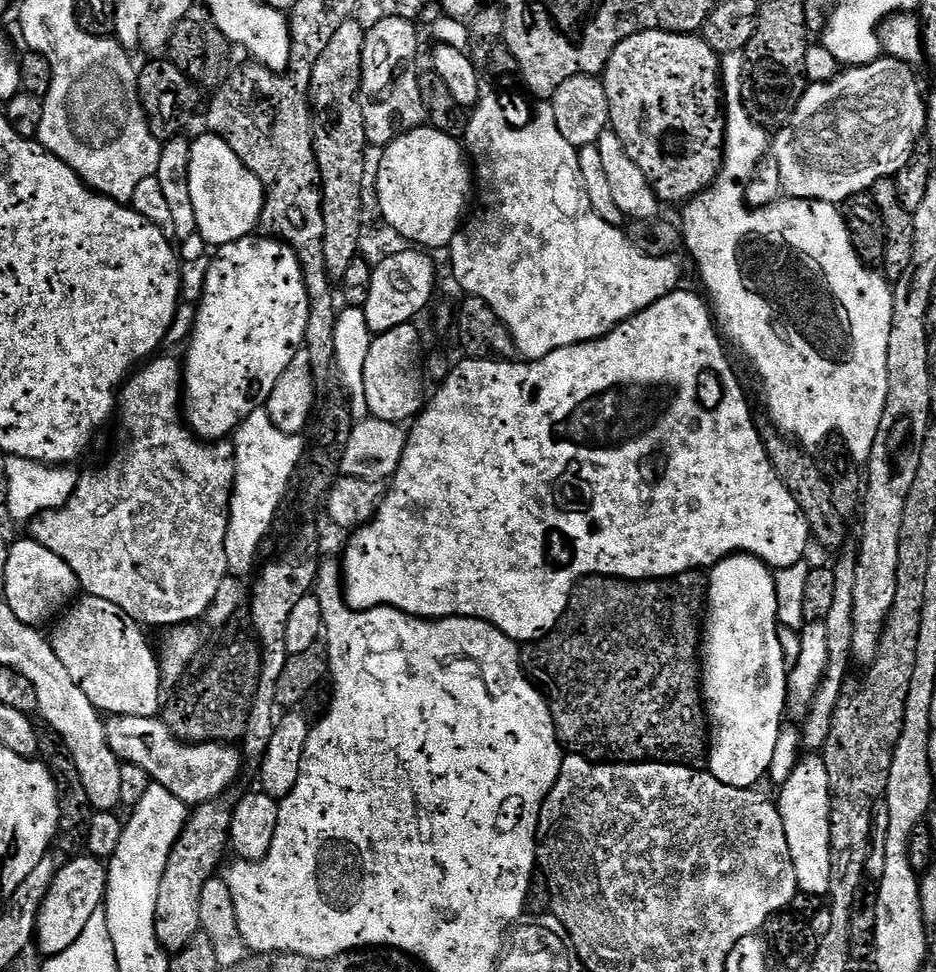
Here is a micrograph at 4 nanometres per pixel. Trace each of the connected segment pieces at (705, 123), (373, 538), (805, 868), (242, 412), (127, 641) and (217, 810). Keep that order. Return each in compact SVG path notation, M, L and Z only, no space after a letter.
M639 32L633 36L626 37L616 47L614 54L610 54L610 62L604 68L602 79L606 98L608 99L608 123L611 131L618 134L622 146L626 146L626 154L634 158L634 166L646 174L646 178L652 184L652 188L665 205L683 205L693 196L707 190L720 173L720 166L724 163L724 141L726 139L726 120L722 115L722 92L720 96L720 60L716 57L717 49L709 44L707 39L700 34L689 34L686 32Z
M677 290L677 291L674 291L674 292L669 292L669 293L668 293L668 295L666 295L666 296L663 296L663 297L662 297L662 298L658 298L658 299L657 299L657 300L656 300L656 301L654 301L654 302L653 302L653 303L652 303L652 304L651 304L651 305L650 305L650 306L646 306L646 310L642 310L642 311L641 311L641 312L637 312L637 313L636 313L636 315L634 315L634 316L632 316L632 317L630 317L630 319L629 319L629 320L623 320L623 322L621 322L621 324L620 324L620 325L619 325L619 326L618 326L618 327L616 327L616 328L612 328L612 329L610 329L610 330L609 330L609 331L608 331L608 332L607 332L607 334L606 334L606 335L604 335L604 336L603 336L603 337L602 337L602 338L598 338L598 339L597 339L597 340L591 340L591 341L590 341L590 342L582 342L582 343L581 343L581 344L575 344L575 345L574 345L574 346L566 346L566 347L565 347L565 348L559 348L559 349L558 349L558 350L554 350L554 351L553 351L553 352L551 352L551 353L550 353L550 354L546 354L546 358L542 358L542 359L541 359L541 360L529 360L529 361L527 361L527 362L519 362L519 363L520 363L520 364L512 364L512 363L516 363L516 362L513 362L513 361L512 361L512 360L511 360L511 359L508 359L508 358L464 358L464 361L462 361L462 362L461 362L461 364L459 364L459 363L457 363L457 364L456 364L456 365L455 365L455 367L453 367L453 370L452 370L452 372L451 372L451 373L450 373L450 374L449 374L449 376L448 376L448 377L447 377L447 378L446 378L446 379L445 379L445 380L444 380L444 382L443 382L443 383L441 383L441 384L440 384L440 385L439 385L439 387L437 387L437 388L436 388L436 389L435 389L435 390L437 390L437 392L436 392L436 393L434 393L434 394L433 394L433 396L432 396L432 393L431 393L431 396L430 396L430 399L429 399L429 400L428 400L428 401L427 401L427 403L425 403L425 405L424 405L424 407L423 407L423 408L421 408L421 410L420 410L420 414L419 414L419 416L417 416L417 417L415 417L415 420L414 420L414 423L413 423L413 424L412 424L412 425L411 425L411 427L412 427L412 426L413 426L413 428L410 428L410 431L409 431L409 432L408 432L408 441L407 441L407 442L406 442L406 450L405 450L405 451L404 451L404 453L403 453L403 454L402 454L402 462L401 462L401 463L400 463L400 465L399 465L399 466L398 466L398 470L397 470L397 471L396 471L396 473L394 473L394 474L393 474L393 475L392 475L392 479L391 479L391 481L390 481L390 483L389 483L389 484L388 484L388 485L387 485L387 488L386 488L386 491L385 491L385 492L384 492L384 493L383 493L383 496L382 496L382 499L381 499L381 501L380 501L380 509L378 509L378 510L377 510L377 512L376 512L376 517L375 517L375 518L373 518L373 519L372 519L372 520L370 520L370 521L368 521L368 523L366 523L366 524L364 524L364 525L363 525L363 526L361 526L361 528L358 528L358 529L355 529L355 531L353 531L353 532L352 532L352 533L351 533L351 535L349 535L349 536L352 536L352 537L350 537L350 538L349 538L349 540L348 540L348 545L346 545L346 546L345 546L345 548L344 548L344 584L343 584L343 580L342 580L342 591L343 591L343 594L344 594L344 599L345 599L345 601L346 601L346 604L347 604L347 607L350 607L350 608L353 608L353 609L354 609L354 611L356 611L356 612L365 612L365 611L366 611L366 610L370 610L370 609L371 609L371 608L387 608L387 607L389 607L389 606L391 606L391 607L394 607L394 608L397 608L397 610L398 610L398 611L400 611L400 612L404 612L404 613L406 613L406 615L408 615L408 616L418 616L418 617L420 617L420 619L421 619L421 620L441 620L441 619L442 619L442 618L446 618L446 617L447 617L447 616L461 616L461 617L462 617L462 618L474 618L474 619L475 619L475 620L485 620L485 621L486 621L486 622L490 622L490 623L491 623L491 624L493 624L493 626L494 626L494 627L495 627L495 628L497 628L497 629L498 629L498 630L502 630L502 634L506 634L506 635L507 635L507 636L509 636L509 637L510 637L510 639L512 639L512 640L515 640L515 639L516 639L516 637L518 637L518 636L532 636L532 635L534 635L534 630L543 630L543 628L544 628L544 627L547 627L547 625L548 625L548 623L550 623L550 622L551 622L551 621L552 621L552 620L553 620L553 619L555 619L555 617L556 617L556 616L557 616L557 614L558 614L558 610L559 610L559 609L560 609L560 604L561 604L561 602L563 602L563 601L564 601L564 592L565 592L565 591L566 591L566 589L567 589L567 588L568 588L568 587L569 587L569 586L571 586L571 585L572 585L572 580L573 580L573 579L574 579L574 574L578 574L578 572L579 572L579 571L597 571L597 570L600 570L600 569L602 569L602 568L613 568L613 570L615 570L615 572L624 572L624 573L626 573L626 574L654 574L654 573L655 573L655 572L670 572L670 573L672 573L672 575L680 575L680 576L682 576L682 575L685 575L685 574L688 574L688 573L691 573L691 572L692 572L692 571L693 571L693 570L708 570L708 569L711 569L711 568L712 568L712 567L713 567L713 566L715 566L715 565L717 565L717 564L719 564L719 563L720 563L720 561L721 561L721 560L724 560L724 559L726 559L726 557L727 557L727 556L731 556L731 555L733 555L733 554L747 554L747 555L750 555L750 556L755 556L755 557L756 557L756 559L758 559L758 560L761 560L761 561L762 561L762 563L764 563L764 564L767 564L767 565L768 565L768 567L769 567L769 568L771 568L771 569L773 569L773 570L779 570L779 569L781 569L781 568L789 568L789 567L790 567L790 566L794 566L794 565L795 565L795 564L798 564L798 563L801 563L801 561L803 561L803 560L804 560L804 559L805 559L805 557L804 557L804 551L806 551L806 550L807 550L807 548L808 548L808 542L809 542L809 544L810 544L810 533L809 533L809 529L808 529L808 524L807 524L807 520L806 520L806 518L805 518L805 517L804 517L804 516L803 516L803 512L802 512L802 510L800 510L800 509L799 509L799 506L798 506L798 504L797 504L797 503L796 503L796 502L795 502L795 500L794 500L794 497L793 497L793 495L792 495L792 494L790 494L790 491L788 491L788 489L787 489L787 488L786 488L786 486L784 486L784 485L783 485L783 483L782 483L782 482L781 482L781 481L780 481L780 480L779 480L779 476L778 476L778 474L777 474L777 473L776 473L776 472L775 472L775 470L774 470L774 466L772 466L772 465L771 465L771 460L770 460L770 458L768 458L768 457L767 457L767 452L766 452L766 450L765 450L765 449L764 449L764 446L763 446L763 438L762 438L762 437L761 437L761 436L760 436L760 428L759 428L759 427L758 427L758 424L755 424L755 422L754 422L754 421L752 421L752 412L751 412L751 410L750 410L750 409L748 409L748 400L747 400L747 398L746 398L746 397L744 397L744 388L743 388L743 386L742 386L742 385L740 385L740 380L739 380L739 378L738 378L738 377L736 377L736 372L735 372L735 370L734 370L734 369L732 369L732 364L731 364L731 362L730 362L730 361L728 361L728 356L727 356L727 354L726 354L726 353L724 353L724 344L725 344L725 341L724 341L724 340L723 340L723 339L721 339L721 337L720 337L720 336L719 336L719 335L718 335L718 328L717 328L717 325L716 325L716 324L715 324L715 323L714 323L714 316L713 316L713 313L712 313L712 312L711 312L711 311L710 311L710 308L709 308L709 305L708 305L708 304L707 304L707 303L706 303L706 300L705 300L705 297L704 297L704 296L703 296L703 295L701 295L701 296L702 296L702 297L700 297L700 296L695 296L695 294L694 294L694 293L692 293L692 292L684 292L684 291L685 291L685 290Z
M808 754L799 761L790 778L779 785L778 807L782 814L782 826L786 826L786 842L790 846L790 858L794 862L795 887L810 895L827 897L832 873L832 843L830 842L830 774L826 774L823 759Z
M245 238L235 240L229 244L221 244L215 249L216 254L209 262L209 272L206 274L204 292L201 294L196 309L196 324L193 326L190 339L187 341L188 357L182 360L182 415L192 433L201 440L215 442L231 437L240 424L254 410L264 408L270 398L270 390L274 390L274 382L282 378L286 366L294 362L294 354L298 354L304 346L306 338L306 322L308 321L308 295L306 294L306 282L302 278L302 270L294 250L289 244L285 244L276 238Z
M81 595L55 624L50 639L54 654L58 654L58 662L66 666L70 678L74 678L82 694L86 694L101 713L108 716L156 716L161 711L162 683L157 653L152 653L144 637L145 629L118 610L114 602Z
M219 798L205 804L195 805L194 811L184 823L182 834L166 862L165 874L158 891L154 913L154 934L168 954L181 952L194 937L201 935L198 918L198 901L202 898L202 886L217 875L216 867L230 848L228 831L232 821L231 803Z

